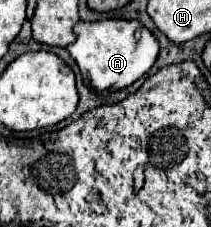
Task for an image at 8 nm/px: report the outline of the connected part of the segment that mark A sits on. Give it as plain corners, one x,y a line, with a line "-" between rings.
106,18
98,22
78,22
74,34
76,40
68,46
68,52
76,60
84,84
96,92
114,92
134,84
154,66
160,52
156,36
138,20

